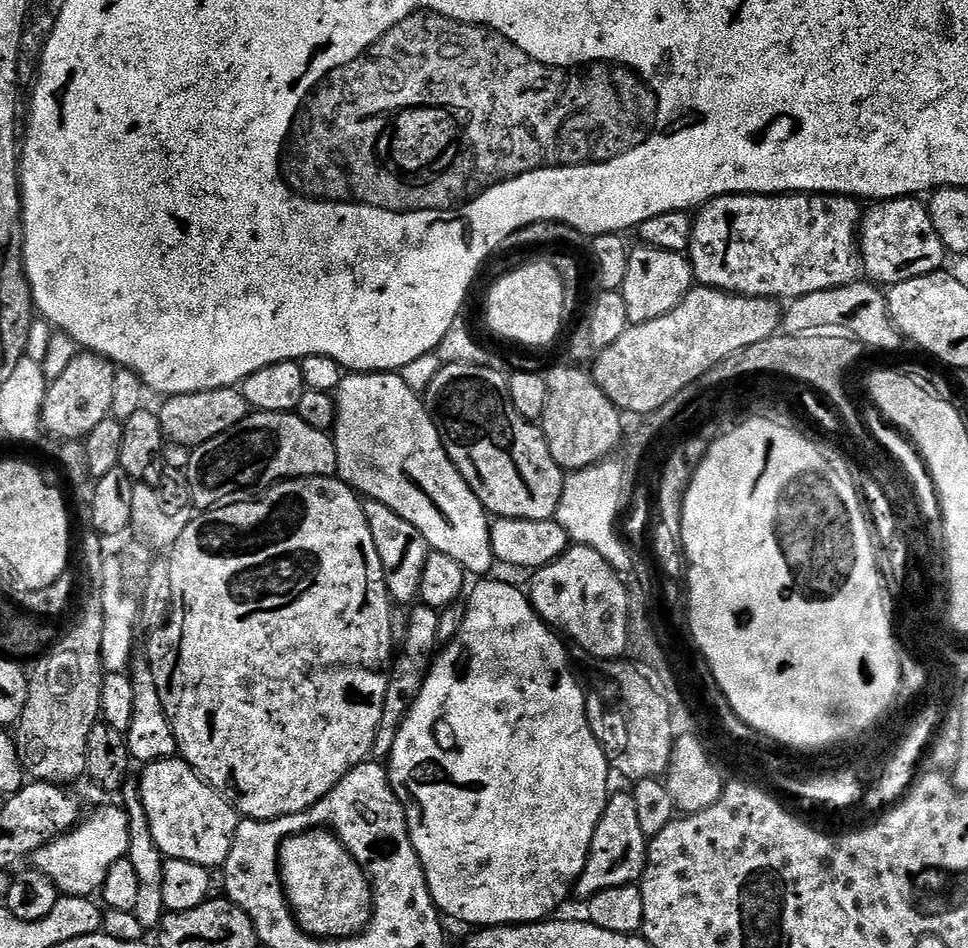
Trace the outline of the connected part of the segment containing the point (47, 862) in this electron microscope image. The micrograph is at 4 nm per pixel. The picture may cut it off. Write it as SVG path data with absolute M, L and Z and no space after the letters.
M100 808L89 816L87 813L69 832L57 836L33 852L30 864L33 869L45 875L60 894L92 898L106 882L110 866L127 857L129 844L128 816L124 808Z

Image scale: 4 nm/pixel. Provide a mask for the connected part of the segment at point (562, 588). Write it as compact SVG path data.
M573 543L558 559L535 569L531 576L532 585L526 588L526 595L534 611L549 628L563 634L569 641L572 639L578 647L597 656L600 662L619 661L623 657L620 655L628 652L628 591L621 573L615 572L610 562L598 554L598 550L590 550L585 544Z

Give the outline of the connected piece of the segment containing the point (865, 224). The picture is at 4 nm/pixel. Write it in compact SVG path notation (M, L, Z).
M899 196L893 200L877 200L863 209L858 225L858 247L863 275L871 283L891 286L945 267L942 238L938 238L938 230L930 222L927 207L918 201L911 196Z

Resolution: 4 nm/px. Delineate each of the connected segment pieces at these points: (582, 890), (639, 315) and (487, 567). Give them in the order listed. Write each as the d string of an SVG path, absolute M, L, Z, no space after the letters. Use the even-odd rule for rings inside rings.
M613 791L606 802L606 810L602 810L602 818L598 818L586 866L576 879L575 899L587 902L594 894L602 894L602 890L614 890L618 886L637 883L644 875L649 843L649 837L642 834L642 826L638 822L638 809L634 806L631 791Z
M647 246L637 247L628 253L626 282L619 291L626 298L629 325L650 322L654 318L662 318L662 314L670 314L670 310L674 310L674 306L678 306L684 295L694 287L692 262L685 253Z
M353 372L345 375L336 388L334 399L336 414L330 435L336 447L339 479L361 497L390 506L394 514L410 522L410 526L426 538L431 551L454 558L465 573L472 575L473 572L476 578L487 577L494 565L490 546L490 514L446 454L432 416L424 408L423 399L394 372Z

